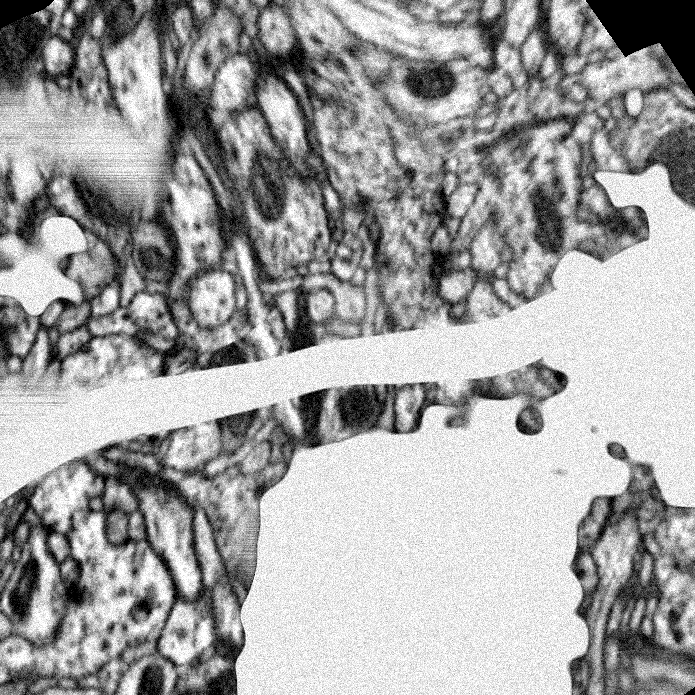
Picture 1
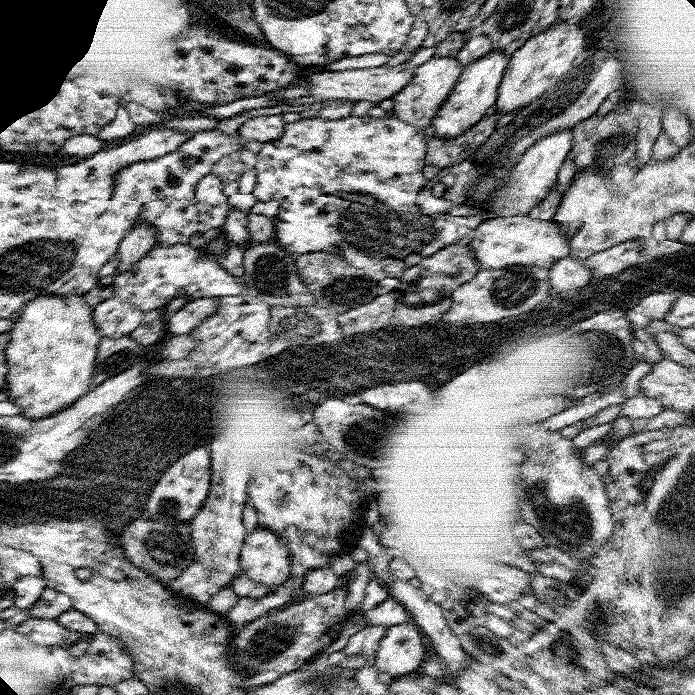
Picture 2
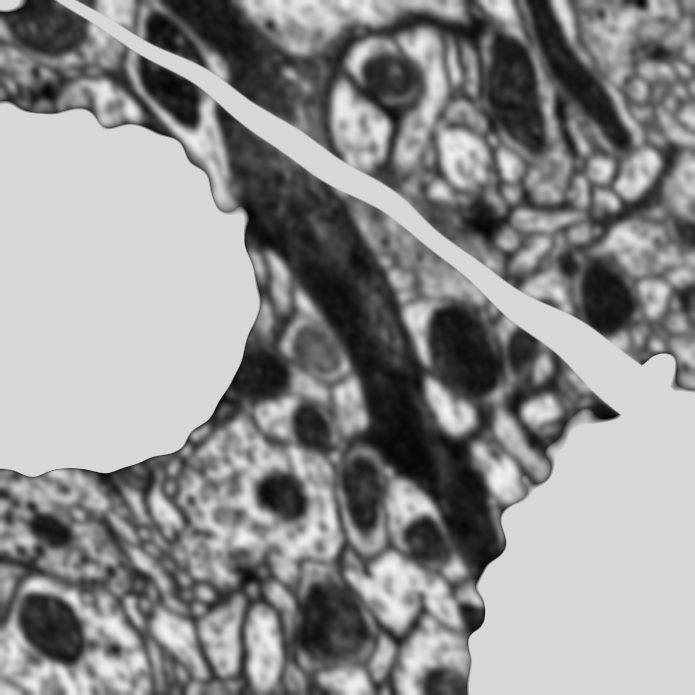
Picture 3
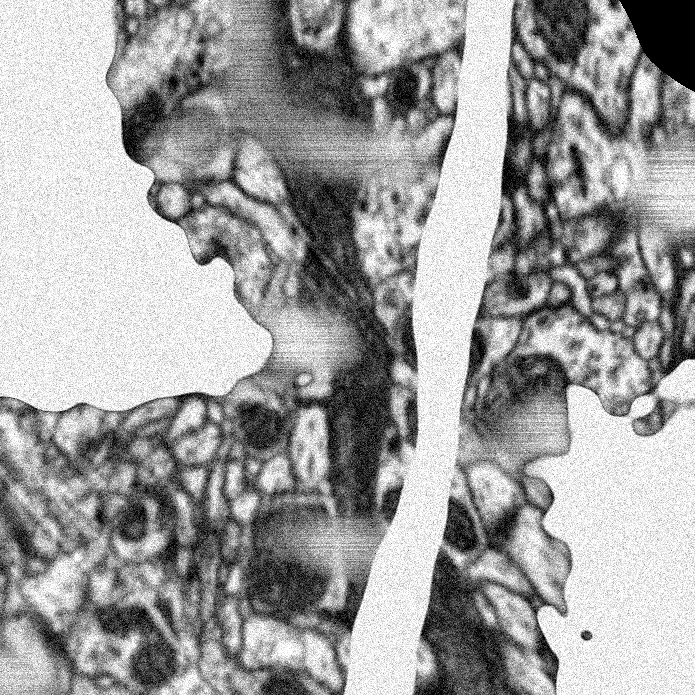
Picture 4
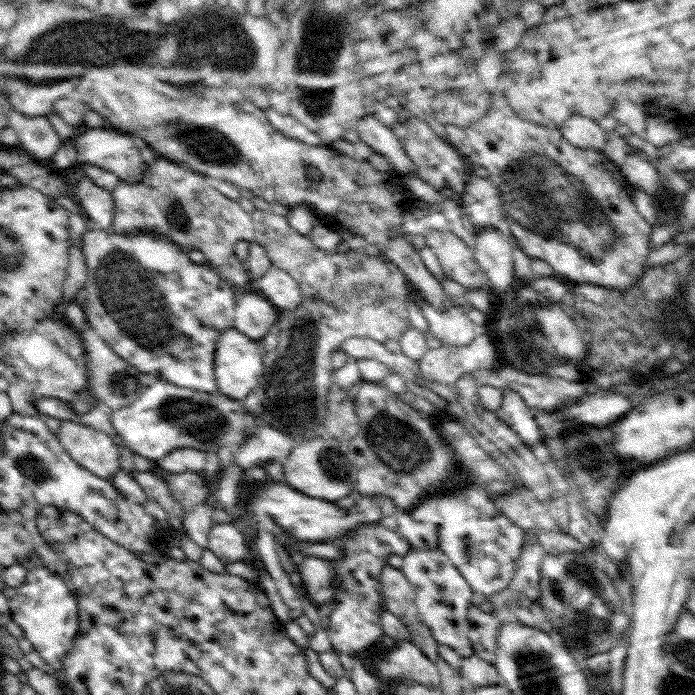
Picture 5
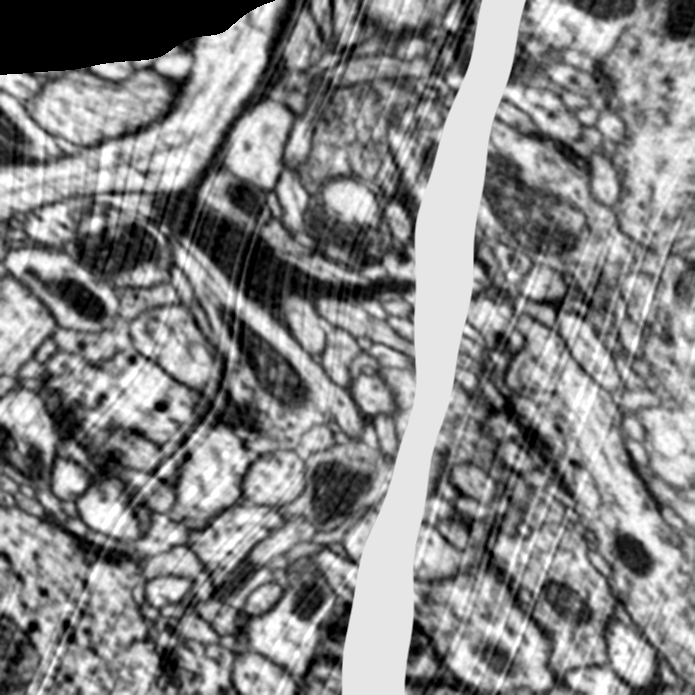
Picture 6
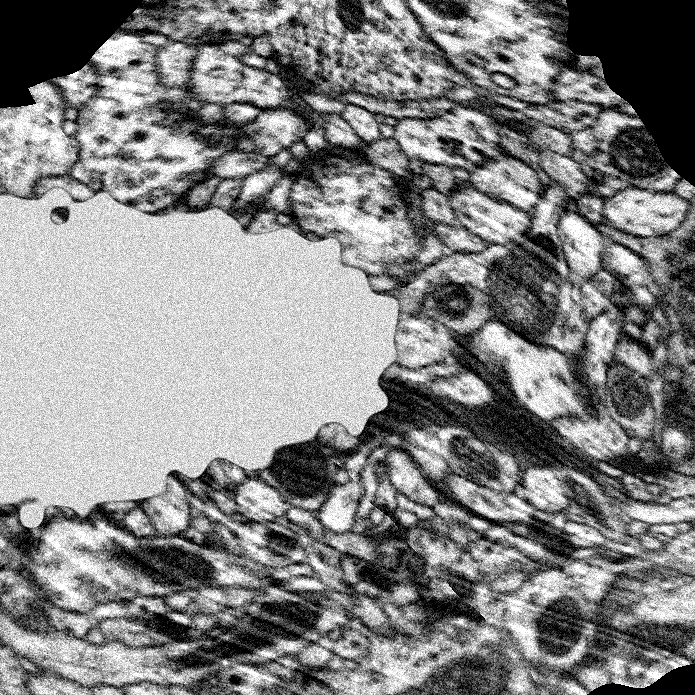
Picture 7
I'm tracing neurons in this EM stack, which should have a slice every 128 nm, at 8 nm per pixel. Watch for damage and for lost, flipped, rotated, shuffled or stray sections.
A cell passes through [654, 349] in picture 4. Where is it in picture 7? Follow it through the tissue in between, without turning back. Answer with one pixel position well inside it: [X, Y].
[364, 123]

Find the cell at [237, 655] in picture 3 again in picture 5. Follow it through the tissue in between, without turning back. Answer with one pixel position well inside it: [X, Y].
[96, 454]

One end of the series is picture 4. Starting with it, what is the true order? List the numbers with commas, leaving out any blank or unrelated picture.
4, 2, 3, 7, 1, 6, 5

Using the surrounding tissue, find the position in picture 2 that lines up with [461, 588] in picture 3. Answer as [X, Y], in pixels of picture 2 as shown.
[566, 278]

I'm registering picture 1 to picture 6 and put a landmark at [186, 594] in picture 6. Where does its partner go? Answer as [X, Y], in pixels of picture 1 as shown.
[44, 367]

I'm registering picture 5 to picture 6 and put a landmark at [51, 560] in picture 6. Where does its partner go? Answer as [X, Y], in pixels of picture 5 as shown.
[271, 656]

